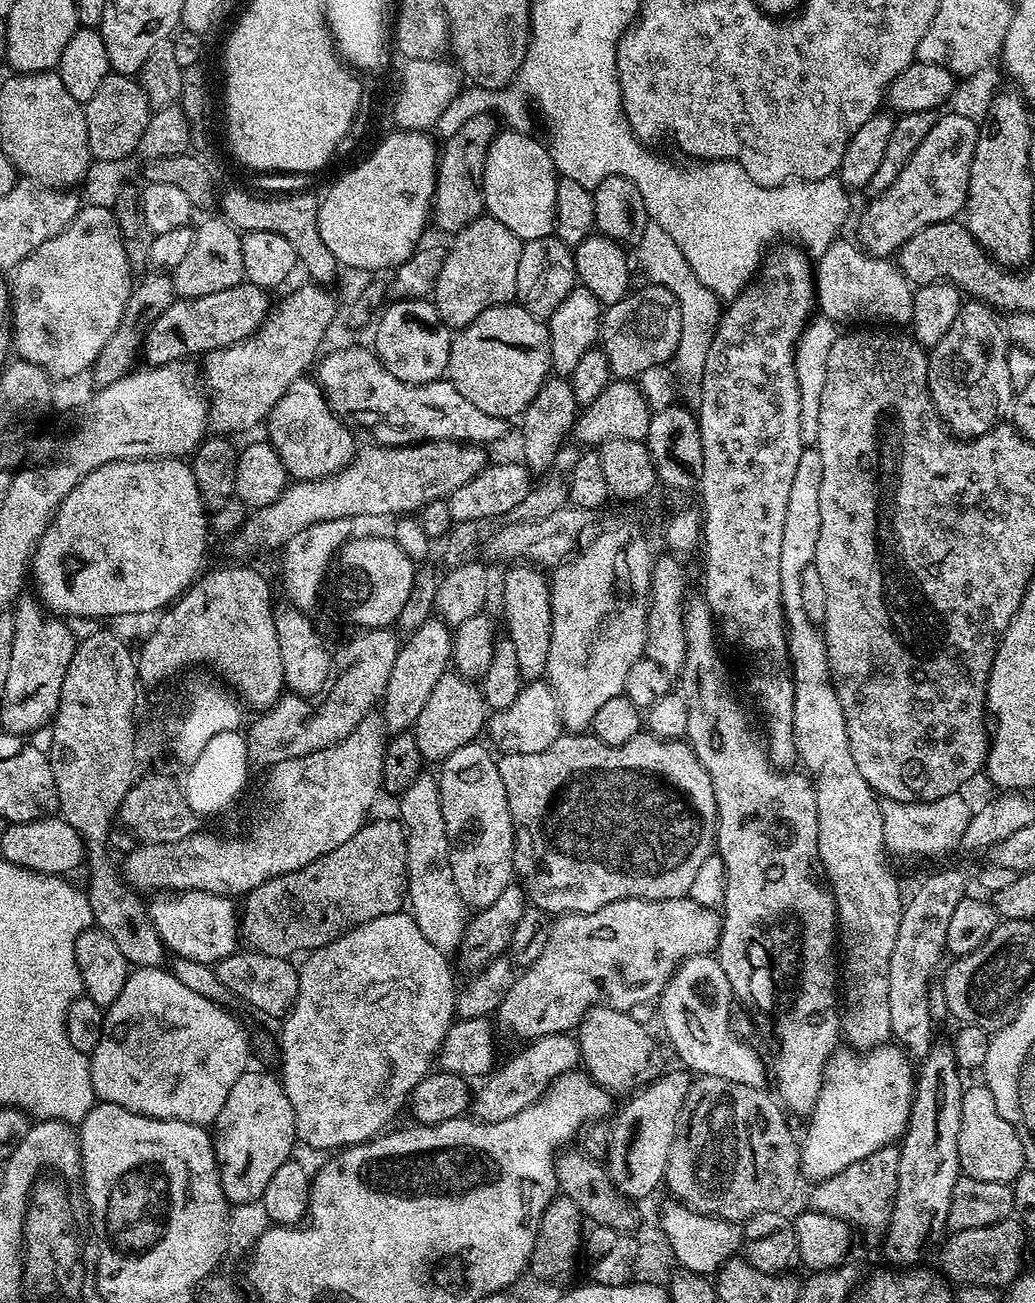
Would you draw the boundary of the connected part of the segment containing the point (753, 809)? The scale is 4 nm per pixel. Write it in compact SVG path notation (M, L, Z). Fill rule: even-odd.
M703 598L689 599L684 606L684 633L686 634L686 662L678 673L678 691L686 698L686 722L688 731L686 733L687 743L692 745L694 754L712 779L714 796L716 798L716 846L715 851L722 858L726 866L726 894L722 903L722 927L720 930L720 944L764 944L768 948L768 956L772 956L772 968L776 968L776 980L780 980L780 1052L772 1056L770 1068L776 1071L775 1095L781 1105L789 1113L797 1112L803 1118L811 1117L812 1108L818 1102L818 1094L824 1085L824 1067L833 1052L837 1051L842 1040L842 1012L838 1007L838 925L836 922L836 899L832 896L832 890L828 886L824 874L824 867L820 865L818 854L818 798L816 797L816 785L812 783L807 775L799 776L796 770L781 770L773 764L768 757L768 749L765 741L752 729L732 684L728 681L728 668L716 649L718 645L718 629L712 618L712 611Z

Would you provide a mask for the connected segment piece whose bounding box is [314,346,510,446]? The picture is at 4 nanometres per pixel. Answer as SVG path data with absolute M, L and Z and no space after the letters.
M355 346L356 348L340 348L337 352L332 352L328 357L319 361L318 367L315 369L314 376L318 381L321 390L324 391L324 397L328 400L328 405L331 406L333 412L349 426L355 426L357 429L365 428L366 431L372 432L372 436L377 445L380 446L399 446L401 444L423 444L425 440L459 440L470 444L479 444L481 446L489 446L495 440L500 440L508 432L510 427L509 421L502 418L494 418L490 414L485 414L482 410L478 410L478 406L473 406L472 403L466 402L466 398L462 398L462 394L458 394L458 390L454 387L451 380L441 378L431 380L428 384L407 384L398 378L394 378L394 374L390 374L390 370L386 370L386 366L376 357L375 351L368 346Z

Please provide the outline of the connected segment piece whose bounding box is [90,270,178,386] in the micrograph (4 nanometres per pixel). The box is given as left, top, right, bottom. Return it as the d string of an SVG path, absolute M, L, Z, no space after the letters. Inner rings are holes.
M153 271L133 283L122 322L118 322L118 330L114 330L110 342L102 346L102 354L98 354L98 358L90 369L90 377L92 376L96 386L118 382L120 378L126 378L128 373L137 367L138 357L144 346L144 335L148 333L148 328L162 313L170 310L170 306L177 298L174 282L167 271Z

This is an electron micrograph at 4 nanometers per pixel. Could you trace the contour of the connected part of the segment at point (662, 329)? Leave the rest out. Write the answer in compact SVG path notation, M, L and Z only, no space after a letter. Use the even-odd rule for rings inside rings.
M654 283L631 291L618 302L607 305L601 313L599 345L617 379L637 379L644 370L667 365L680 342L682 314L674 294Z

